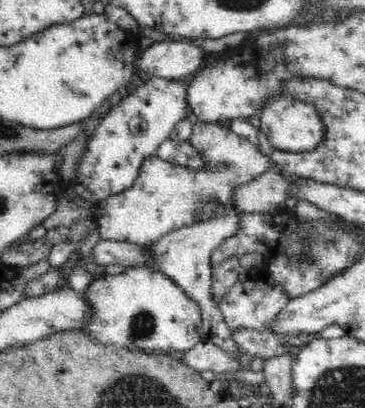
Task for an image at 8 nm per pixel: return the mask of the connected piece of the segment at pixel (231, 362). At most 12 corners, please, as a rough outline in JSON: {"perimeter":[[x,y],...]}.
{"perimeter":[[207,340],[180,356],[189,368],[222,373],[246,367]]}

